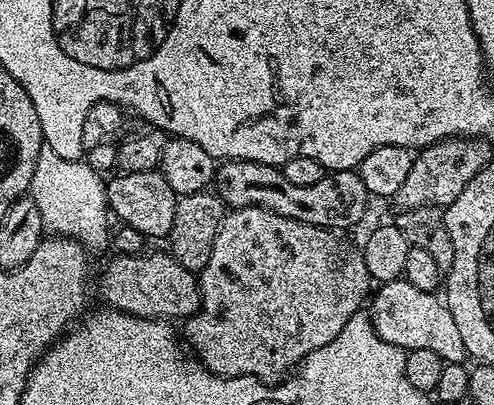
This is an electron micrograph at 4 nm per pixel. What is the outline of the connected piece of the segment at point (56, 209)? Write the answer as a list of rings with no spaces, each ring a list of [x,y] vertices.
[[[42,147],[39,158],[35,162],[35,174],[31,178],[28,195],[32,196],[35,206],[39,206],[39,214],[45,223],[46,233],[54,236],[68,236],[80,242],[87,250],[108,249],[111,244],[111,223],[109,224],[111,213],[105,197],[106,181],[101,180],[100,174],[91,165],[85,163],[84,159],[59,158],[59,154],[55,154],[55,150]]]

